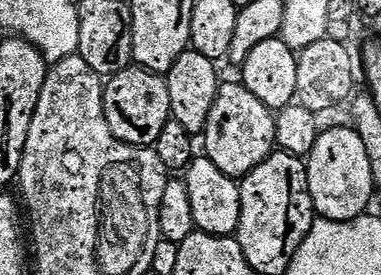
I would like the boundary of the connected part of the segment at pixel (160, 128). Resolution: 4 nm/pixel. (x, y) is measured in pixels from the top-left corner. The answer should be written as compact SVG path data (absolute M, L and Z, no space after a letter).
M132 66L108 79L104 85L106 114L117 139L138 148L156 147L168 133L173 118L168 79L156 72Z

